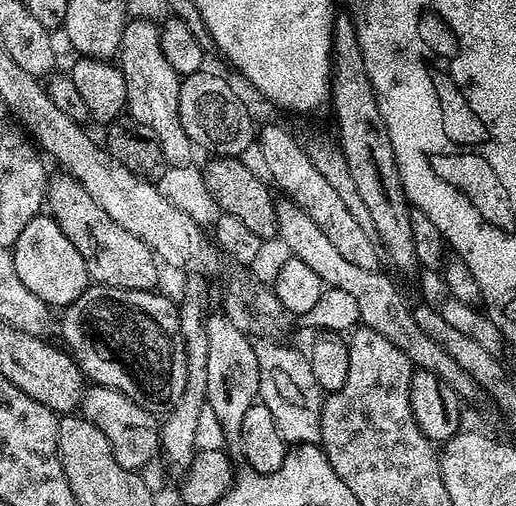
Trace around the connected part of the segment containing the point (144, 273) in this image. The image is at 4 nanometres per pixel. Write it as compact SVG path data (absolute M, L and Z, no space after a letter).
M65 174L57 175L49 177L45 207L60 230L64 230L68 242L72 242L76 250L80 250L91 281L120 290L149 292L157 289L160 260L154 255L154 251L140 242L136 234L128 234L124 226L112 222L112 218L108 218L108 213L100 207L100 202L96 202L96 198L92 198L92 194L88 194L88 190L84 190L80 182L76 182L76 178Z

